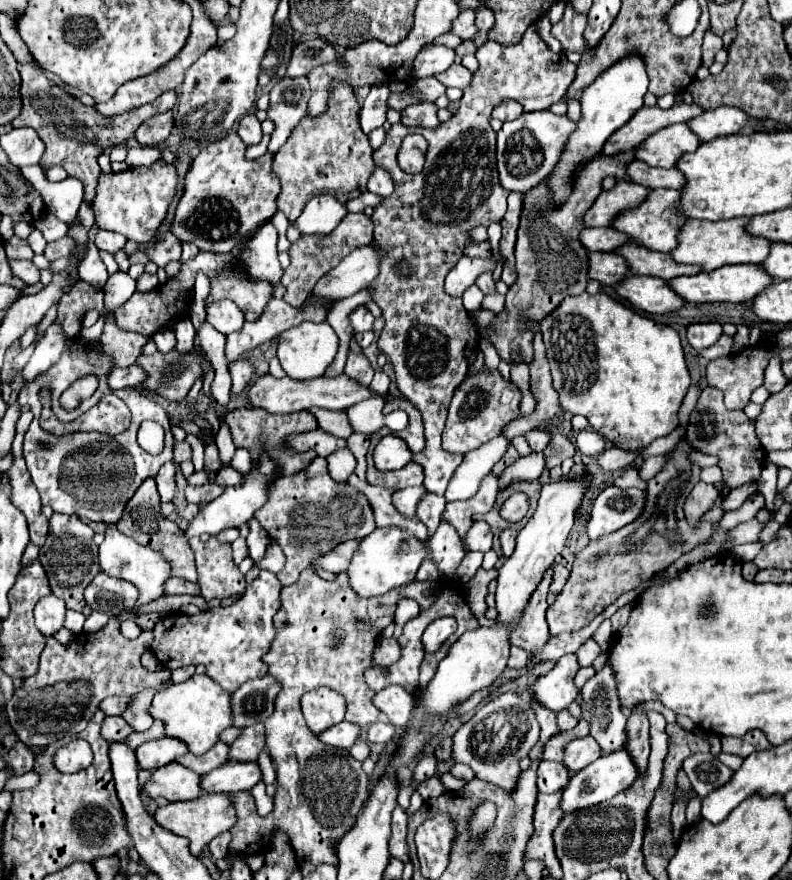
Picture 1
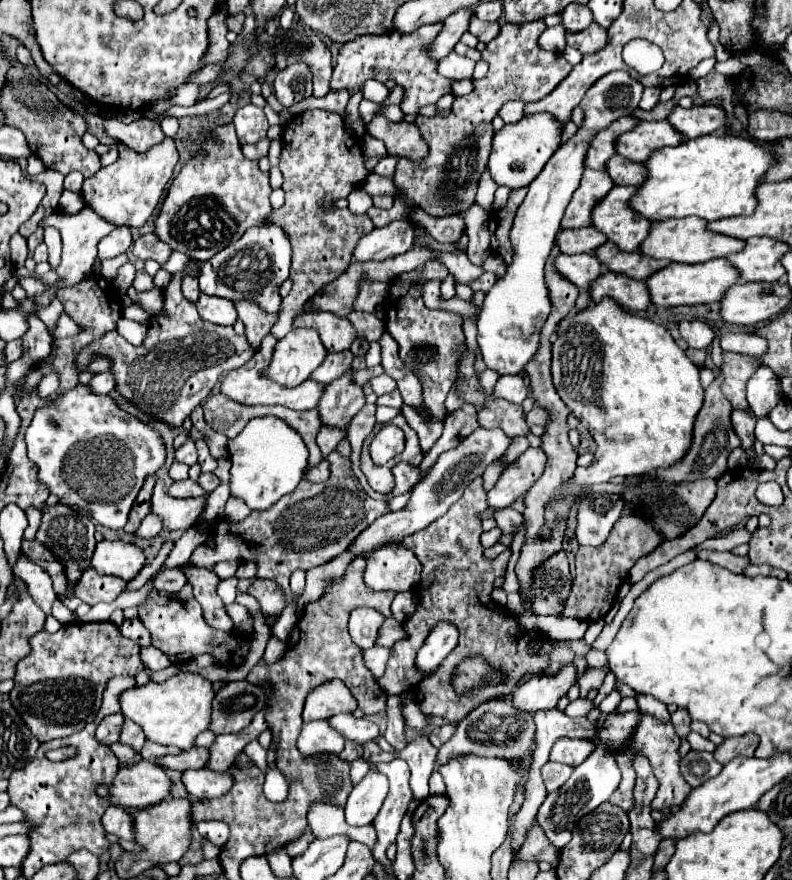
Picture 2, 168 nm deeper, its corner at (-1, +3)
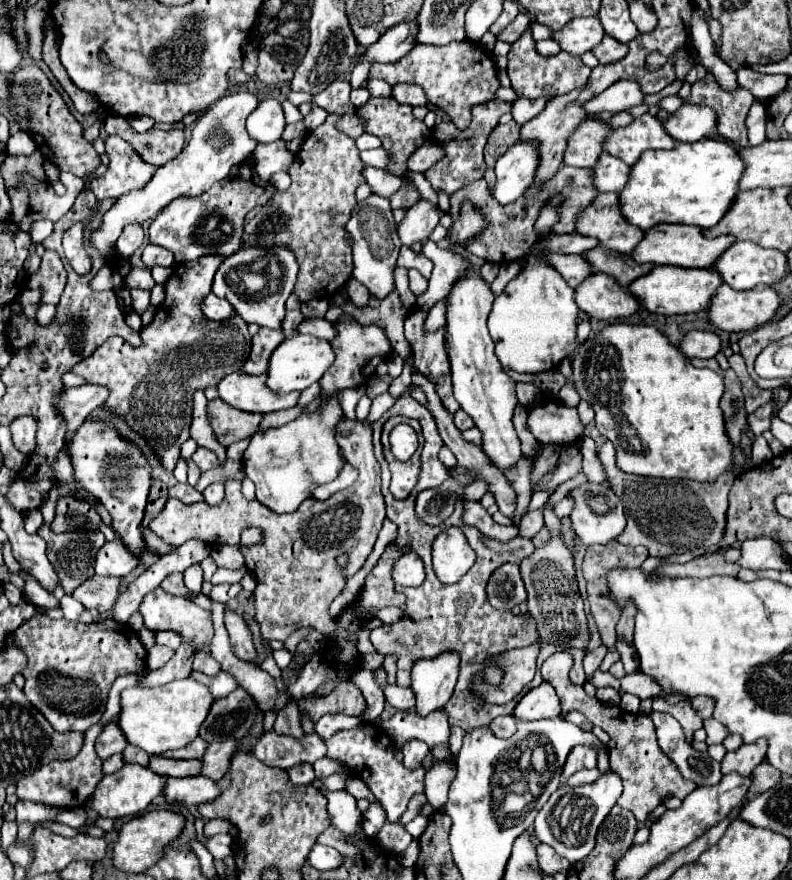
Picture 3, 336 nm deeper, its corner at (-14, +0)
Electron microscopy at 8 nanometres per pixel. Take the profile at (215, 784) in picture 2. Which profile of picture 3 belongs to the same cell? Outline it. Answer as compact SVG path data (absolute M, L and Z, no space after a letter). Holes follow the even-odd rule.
M183 777L183 779L167 779L163 787L163 795L167 801L177 801L183 805L201 805L209 803L219 795L219 787L215 781L207 777Z

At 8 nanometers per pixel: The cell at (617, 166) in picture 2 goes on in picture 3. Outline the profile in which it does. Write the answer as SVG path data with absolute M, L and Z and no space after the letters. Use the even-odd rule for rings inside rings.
M601 153L591 173L595 177L595 189L619 193L619 189L623 189L627 183L629 167L617 157L611 157L609 153Z

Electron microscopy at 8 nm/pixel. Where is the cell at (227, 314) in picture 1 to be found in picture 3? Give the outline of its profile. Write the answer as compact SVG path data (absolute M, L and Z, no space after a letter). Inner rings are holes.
M209 293L201 301L201 311L211 321L223 321L223 319L227 319L227 317L231 317L235 313L235 309L229 305L229 301L219 299L215 293Z

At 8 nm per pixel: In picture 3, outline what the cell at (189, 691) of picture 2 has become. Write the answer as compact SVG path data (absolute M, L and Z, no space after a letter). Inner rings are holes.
M193 677L183 681L171 681L155 689L143 689L143 687L123 689L117 725L129 745L147 751L149 755L161 755L169 749L185 747L197 737L199 727L205 721L211 703L213 697L209 689L197 683Z

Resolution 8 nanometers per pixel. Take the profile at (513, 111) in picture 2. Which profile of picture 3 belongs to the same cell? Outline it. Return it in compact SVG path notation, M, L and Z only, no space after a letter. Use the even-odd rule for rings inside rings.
M521 97L521 99L517 99L515 103L513 103L513 119L519 123L519 125L523 125L523 123L527 123L529 119L533 119L533 117L537 117L543 109L545 109L545 105L547 105L547 97L539 97L539 99L525 99L525 97Z

